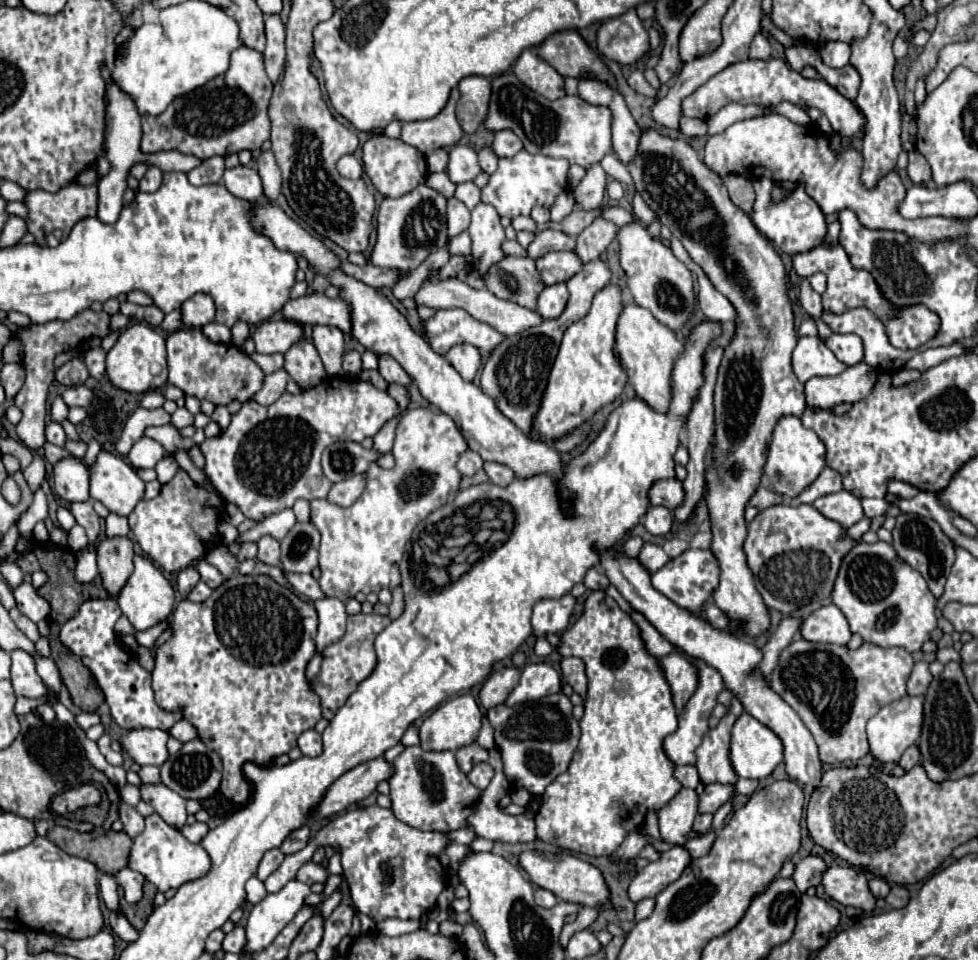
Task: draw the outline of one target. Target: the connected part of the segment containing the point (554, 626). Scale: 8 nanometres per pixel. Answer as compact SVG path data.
M565 594L561 598L541 598L537 600L533 608L533 632L537 636L545 636L549 632L559 634L567 628L571 612L575 606L575 598L571 594Z

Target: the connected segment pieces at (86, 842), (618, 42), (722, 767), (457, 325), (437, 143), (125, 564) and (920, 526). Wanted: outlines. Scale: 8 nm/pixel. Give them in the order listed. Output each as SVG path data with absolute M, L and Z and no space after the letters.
M53 826L47 832L47 838L67 854L89 860L101 872L111 876L127 866L131 850L131 838L125 832L113 830L95 830L89 834L81 834L63 826Z
M635 10L607 20L597 30L599 52L619 64L635 64L649 50L649 36Z
M733 698L733 706L729 708L727 716L717 724L717 728L709 730L695 750L697 756L697 772L703 784L735 784L737 774L731 766L729 758L729 744L731 744L731 728L737 716L743 712L743 706L737 698Z
M461 308L437 310L433 318L425 320L423 336L441 356L445 356L447 350L455 344L473 344L481 354L493 352L505 340L505 336L493 326L475 320Z
M453 88L447 106L435 118L405 122L401 130L401 140L405 144L415 146L425 156L433 154L437 148L447 148L457 144L463 136L463 130L455 118L457 100L459 100L459 90Z
M107 538L97 552L99 576L109 596L117 598L134 569L134 545L129 538Z
M901 512L897 516L897 524L893 530L893 548L909 566L913 566L915 570L919 570L919 574L923 574L933 596L941 598L947 574L951 572L951 566L955 562L955 546L943 534L939 524L931 518L919 518L917 514L903 514Z

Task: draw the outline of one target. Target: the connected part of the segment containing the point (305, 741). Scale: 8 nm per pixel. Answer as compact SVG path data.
M307 730L299 736L299 750L303 752L303 756L315 758L321 754L323 744L321 744L321 734L317 734L315 730Z

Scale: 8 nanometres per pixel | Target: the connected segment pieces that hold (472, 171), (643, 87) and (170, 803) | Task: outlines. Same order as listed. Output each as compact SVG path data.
M457 144L449 152L449 166L447 166L449 178L459 184L459 182L469 182L477 174L481 174L479 162L477 162L477 152L471 146Z
M641 70L631 72L631 76L627 78L627 82L629 82L629 86L631 86L635 92L639 92L639 94L643 94L643 96L647 96L647 98L657 98L657 90L643 78L643 72L641 72Z
M127 772L126 778L129 784L141 790L141 800L149 802L169 826L177 830L183 828L187 812L185 812L185 800L179 794L175 794L171 788L163 784L145 784L135 772Z

